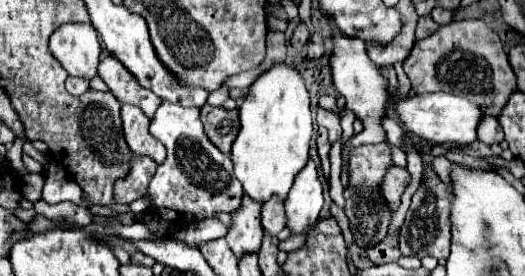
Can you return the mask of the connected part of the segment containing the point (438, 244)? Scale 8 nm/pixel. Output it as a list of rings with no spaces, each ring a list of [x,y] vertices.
[[[426,172],[422,186],[412,196],[412,204],[406,212],[406,220],[400,232],[400,252],[402,256],[434,256],[434,258],[448,258],[450,254],[450,238],[452,238],[452,224],[450,224],[450,200],[452,190],[434,174]]]

